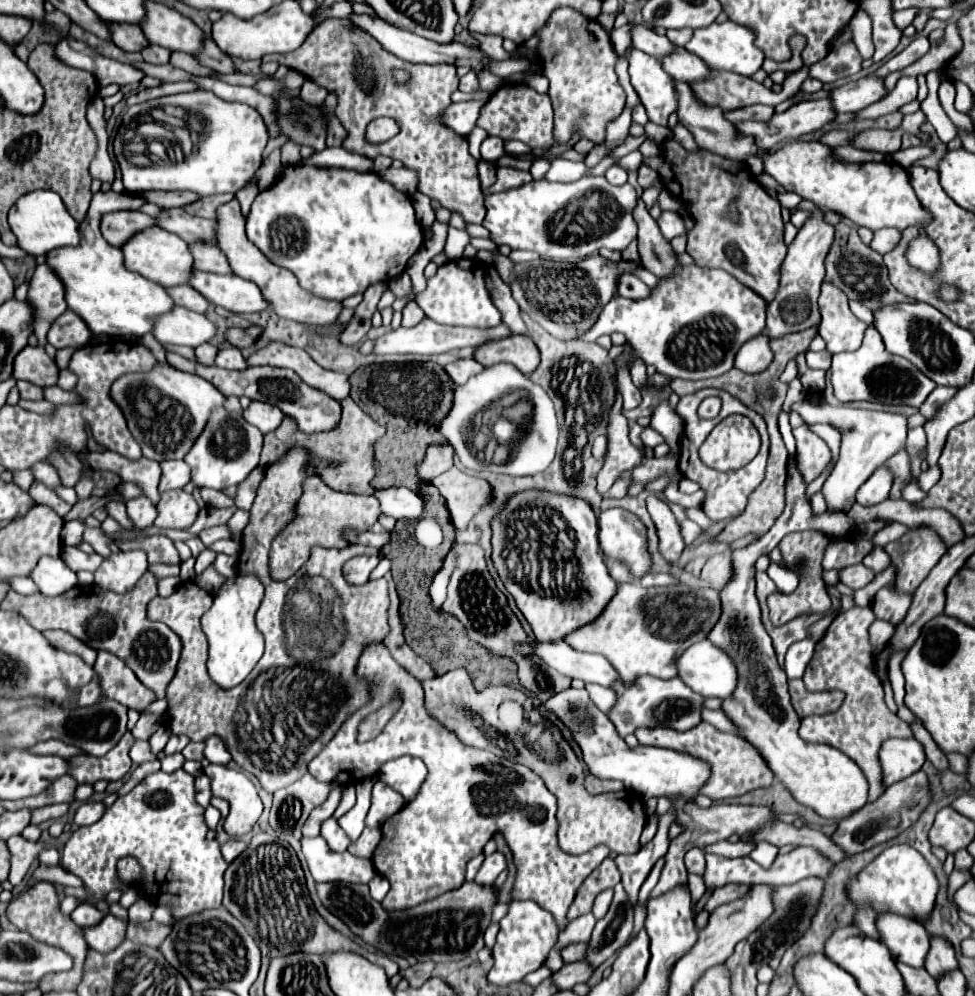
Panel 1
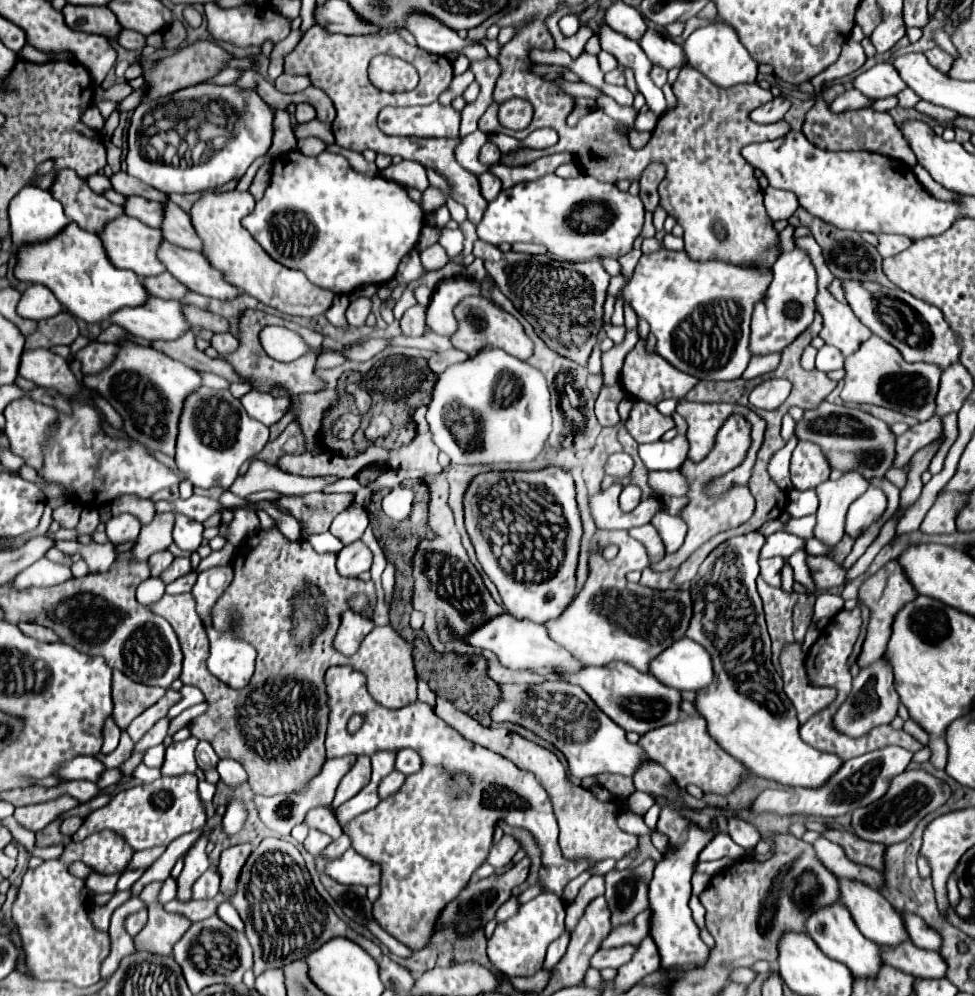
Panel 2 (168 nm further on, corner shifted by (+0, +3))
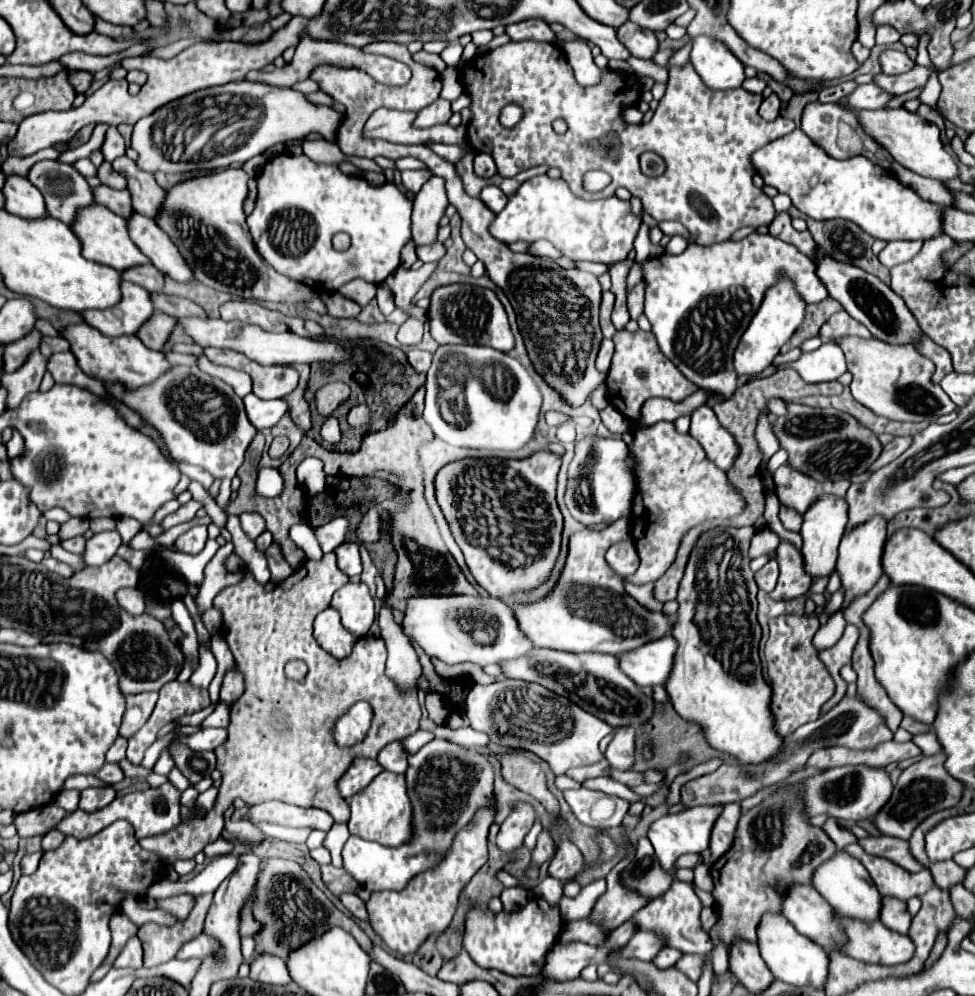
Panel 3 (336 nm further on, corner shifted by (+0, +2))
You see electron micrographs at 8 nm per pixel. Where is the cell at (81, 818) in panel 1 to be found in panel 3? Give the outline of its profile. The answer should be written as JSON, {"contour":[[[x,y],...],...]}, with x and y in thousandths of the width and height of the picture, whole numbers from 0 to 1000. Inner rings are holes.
{"contour":[[[58,832],[50,834],[46,840],[44,840],[44,854],[52,854],[52,852],[58,852],[58,848],[67,842],[67,838]]]}

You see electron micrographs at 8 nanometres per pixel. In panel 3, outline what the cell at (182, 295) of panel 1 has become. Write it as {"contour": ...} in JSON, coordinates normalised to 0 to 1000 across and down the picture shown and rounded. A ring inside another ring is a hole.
{"contour":[[[157,266],[134,268],[132,272],[126,274],[126,280],[145,286],[153,294],[165,294],[167,292],[167,286],[169,286],[169,276],[165,272],[161,272]]]}

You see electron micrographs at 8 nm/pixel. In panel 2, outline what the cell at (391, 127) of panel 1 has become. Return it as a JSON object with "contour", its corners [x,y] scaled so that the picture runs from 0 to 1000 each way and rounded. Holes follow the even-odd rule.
{"contour":[[[444,102],[424,108],[393,108],[387,127],[397,137],[426,139],[471,139],[473,114],[465,106]]]}

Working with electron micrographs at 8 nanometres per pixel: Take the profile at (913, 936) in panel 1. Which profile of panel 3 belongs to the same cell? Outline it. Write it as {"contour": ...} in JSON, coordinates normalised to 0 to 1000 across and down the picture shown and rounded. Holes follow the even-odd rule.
{"contour":[[[858,854],[848,866],[844,866],[836,877],[834,877],[834,891],[856,911],[856,915],[865,921],[873,921],[879,925],[902,925],[904,921],[904,899],[899,891],[895,891],[895,885],[891,883],[891,877],[887,870],[875,862],[873,858],[867,858]]]}

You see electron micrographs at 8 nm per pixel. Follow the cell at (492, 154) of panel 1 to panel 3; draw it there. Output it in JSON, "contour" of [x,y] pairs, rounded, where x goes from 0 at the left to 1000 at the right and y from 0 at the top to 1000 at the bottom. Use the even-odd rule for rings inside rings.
{"contour":[[[487,154],[485,164],[487,164],[487,174],[491,178],[504,178],[504,176],[510,174],[508,162],[506,162],[506,158],[502,154]]]}

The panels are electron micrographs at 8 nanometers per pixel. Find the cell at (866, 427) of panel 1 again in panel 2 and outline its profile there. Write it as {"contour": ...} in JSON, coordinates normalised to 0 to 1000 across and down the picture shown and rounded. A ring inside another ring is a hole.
{"contour":[[[867,474],[858,484],[848,482],[836,490],[840,500],[838,526],[834,538],[848,550],[856,550],[867,536],[867,516],[873,504],[877,504],[889,492],[889,482],[879,474]]]}

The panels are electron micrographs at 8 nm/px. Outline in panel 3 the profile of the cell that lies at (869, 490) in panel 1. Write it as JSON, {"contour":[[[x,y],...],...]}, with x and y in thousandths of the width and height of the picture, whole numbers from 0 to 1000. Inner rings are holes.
{"contour":[[[897,519],[891,521],[875,531],[871,531],[861,547],[861,561],[858,561],[858,575],[863,577],[863,587],[867,589],[867,605],[869,609],[879,597],[889,595],[902,581],[906,569],[904,569],[904,559],[906,559],[906,549],[910,541],[910,521],[908,519]]]}

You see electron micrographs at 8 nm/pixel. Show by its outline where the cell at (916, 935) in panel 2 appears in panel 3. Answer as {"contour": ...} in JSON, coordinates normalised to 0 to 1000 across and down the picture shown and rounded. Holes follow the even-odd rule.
{"contour":[[[906,901],[906,911],[904,911],[904,927],[912,933],[916,933],[918,937],[930,939],[932,931],[934,931],[936,921],[930,915],[930,909],[922,903],[916,901]]]}

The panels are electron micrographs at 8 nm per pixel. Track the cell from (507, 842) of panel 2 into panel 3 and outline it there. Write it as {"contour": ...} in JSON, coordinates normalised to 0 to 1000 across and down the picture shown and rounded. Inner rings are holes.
{"contour":[[[541,806],[530,808],[530,812],[516,824],[512,838],[510,838],[510,850],[518,856],[526,856],[536,848],[538,838],[549,826],[549,816],[547,810]]]}

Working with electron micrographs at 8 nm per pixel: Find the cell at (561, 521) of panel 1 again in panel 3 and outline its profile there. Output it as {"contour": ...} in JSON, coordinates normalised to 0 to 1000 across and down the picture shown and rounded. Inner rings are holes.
{"contour":[[[553,453],[541,461],[524,461],[522,465],[512,461],[475,461],[452,471],[446,481],[448,503],[477,557],[483,577],[508,601],[547,593],[557,587],[569,571],[577,537],[577,517],[569,501],[573,469],[575,461],[569,455]]]}

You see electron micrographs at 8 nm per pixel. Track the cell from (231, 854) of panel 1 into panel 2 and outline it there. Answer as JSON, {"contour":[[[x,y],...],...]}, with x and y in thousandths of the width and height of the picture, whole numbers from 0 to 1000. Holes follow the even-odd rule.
{"contour":[[[245,847],[245,849],[237,849],[229,853],[225,861],[225,876],[227,876],[227,898],[231,898],[231,902],[237,902],[241,898],[243,882],[257,853],[259,853],[257,847]]]}

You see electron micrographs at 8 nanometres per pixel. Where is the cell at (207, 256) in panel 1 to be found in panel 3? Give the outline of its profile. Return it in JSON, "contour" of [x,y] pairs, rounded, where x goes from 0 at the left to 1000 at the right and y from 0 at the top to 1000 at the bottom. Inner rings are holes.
{"contour":[[[128,156],[116,162],[116,170],[132,182],[132,192],[136,196],[136,210],[159,222],[169,204],[169,196],[171,196],[169,190],[161,186],[157,176],[145,172],[138,166],[138,162],[134,162]]]}

